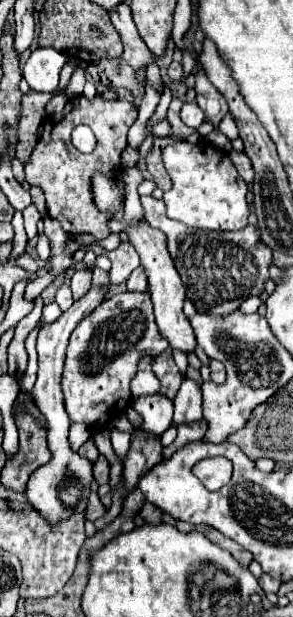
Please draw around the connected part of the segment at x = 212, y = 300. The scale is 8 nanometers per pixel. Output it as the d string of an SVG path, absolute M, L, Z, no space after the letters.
M143 196L141 204L145 208L147 222L167 236L167 248L175 262L177 272L187 288L187 298L197 310L207 310L207 314L229 314L237 310L249 296L259 296L265 290L265 280L269 278L271 250L259 240L259 232L253 226L241 232L215 234L207 230L195 230L181 222L165 216L165 204L151 196Z

